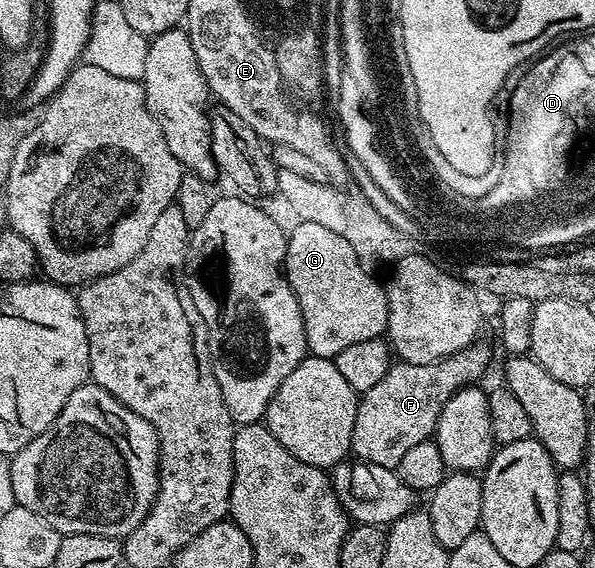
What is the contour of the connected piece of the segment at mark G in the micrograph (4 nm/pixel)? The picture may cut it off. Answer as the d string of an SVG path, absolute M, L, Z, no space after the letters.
M299 221L298 227L289 231L286 240L286 265L284 273L290 281L292 292L300 304L300 312L304 320L306 333L306 349L315 358L333 360L337 354L344 352L352 344L360 344L360 340L381 338L386 334L388 324L388 300L386 286L378 283L373 273L360 266L360 260L353 252L352 245L342 234L323 228L321 224Z

